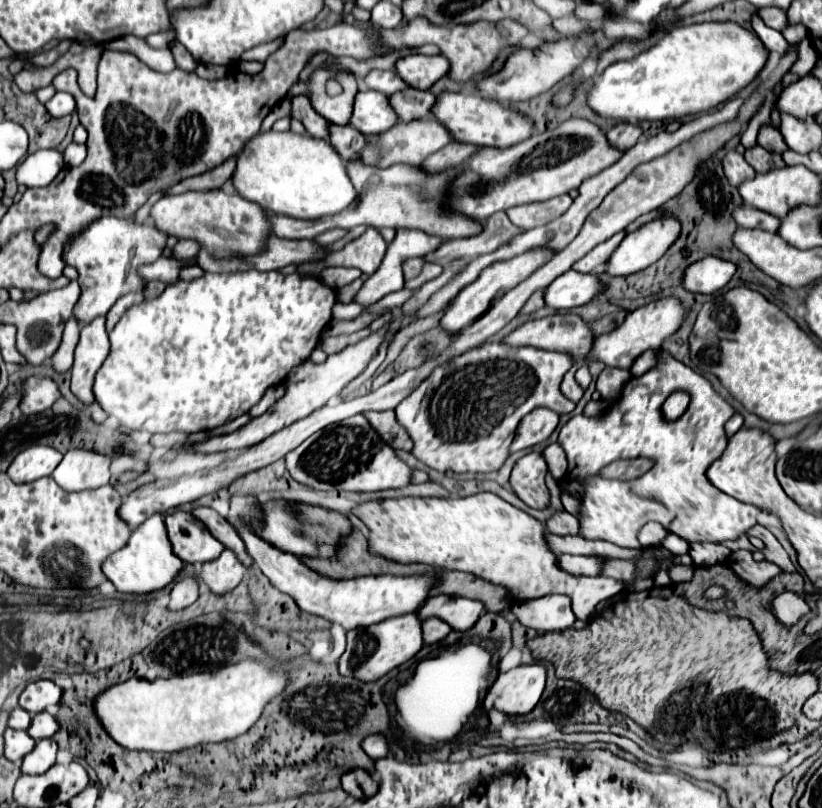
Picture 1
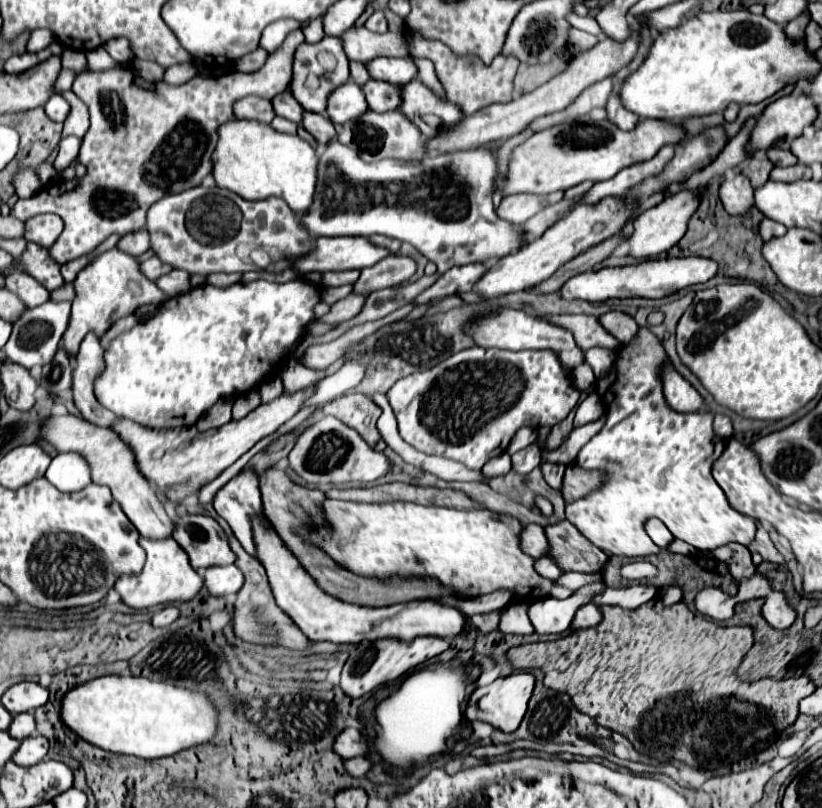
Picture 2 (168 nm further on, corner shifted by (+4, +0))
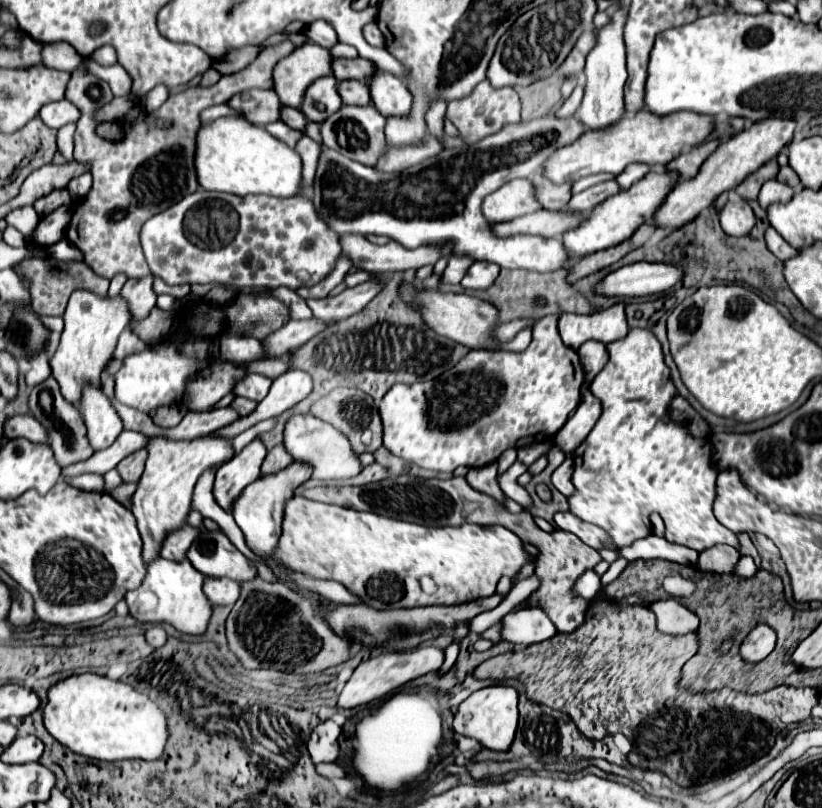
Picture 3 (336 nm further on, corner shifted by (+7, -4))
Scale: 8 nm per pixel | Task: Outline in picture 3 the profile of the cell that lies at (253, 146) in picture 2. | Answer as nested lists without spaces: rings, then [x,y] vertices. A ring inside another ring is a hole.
[[[221,117],[203,125],[197,133],[197,179],[207,191],[233,195],[273,195],[293,197],[303,189],[301,157],[281,139],[267,133],[265,127],[249,123],[245,117]]]

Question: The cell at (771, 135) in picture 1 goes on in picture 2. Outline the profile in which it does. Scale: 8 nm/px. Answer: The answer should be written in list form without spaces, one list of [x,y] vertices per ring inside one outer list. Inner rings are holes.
[[[768,149],[766,151],[768,159],[776,165],[776,167],[790,167],[790,165],[796,165],[796,157],[790,153],[790,151],[782,151],[782,149]]]

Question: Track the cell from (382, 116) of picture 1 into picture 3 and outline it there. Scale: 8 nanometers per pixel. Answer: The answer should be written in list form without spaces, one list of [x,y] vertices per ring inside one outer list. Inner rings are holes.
[[[333,75],[317,79],[309,91],[305,93],[301,111],[309,121],[325,121],[329,115],[341,109],[341,95],[337,91],[339,81],[333,79]]]

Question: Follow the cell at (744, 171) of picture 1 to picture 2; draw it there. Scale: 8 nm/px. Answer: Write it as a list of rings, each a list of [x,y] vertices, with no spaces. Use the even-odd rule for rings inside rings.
[[[738,175],[722,183],[720,201],[730,215],[746,215],[754,205],[754,189],[744,175]]]

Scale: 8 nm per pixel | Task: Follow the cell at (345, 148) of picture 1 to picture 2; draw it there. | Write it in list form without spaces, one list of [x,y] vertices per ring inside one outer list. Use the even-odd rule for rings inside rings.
[[[304,111],[302,127],[304,127],[308,133],[312,133],[320,145],[328,143],[328,139],[332,139],[332,137],[336,135],[336,129],[334,129],[332,121],[326,119],[326,115],[320,115],[320,113]]]

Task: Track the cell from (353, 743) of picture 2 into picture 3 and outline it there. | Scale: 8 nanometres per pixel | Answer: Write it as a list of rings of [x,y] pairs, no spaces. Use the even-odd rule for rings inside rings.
[[[323,721],[319,723],[311,739],[307,743],[307,749],[311,753],[313,763],[333,763],[339,757],[339,737],[341,737],[341,727],[335,725],[333,721]]]

